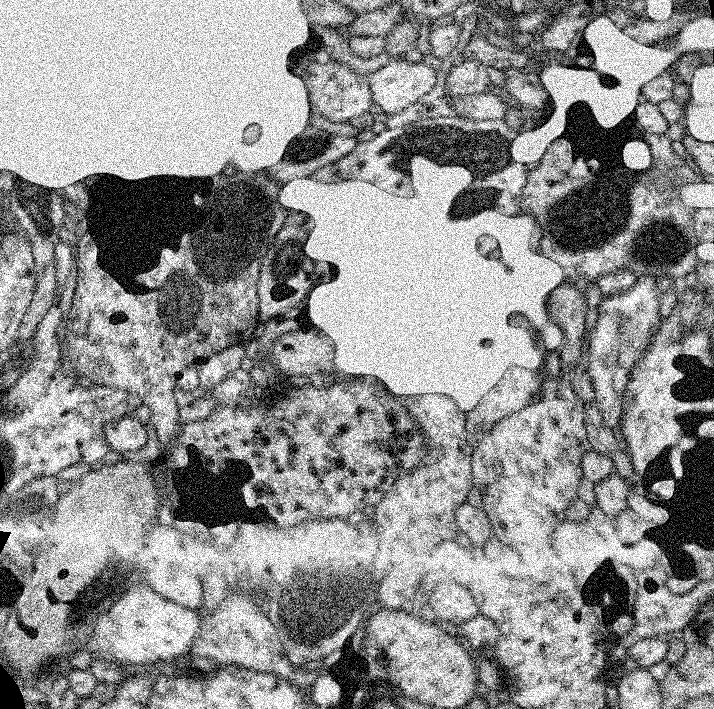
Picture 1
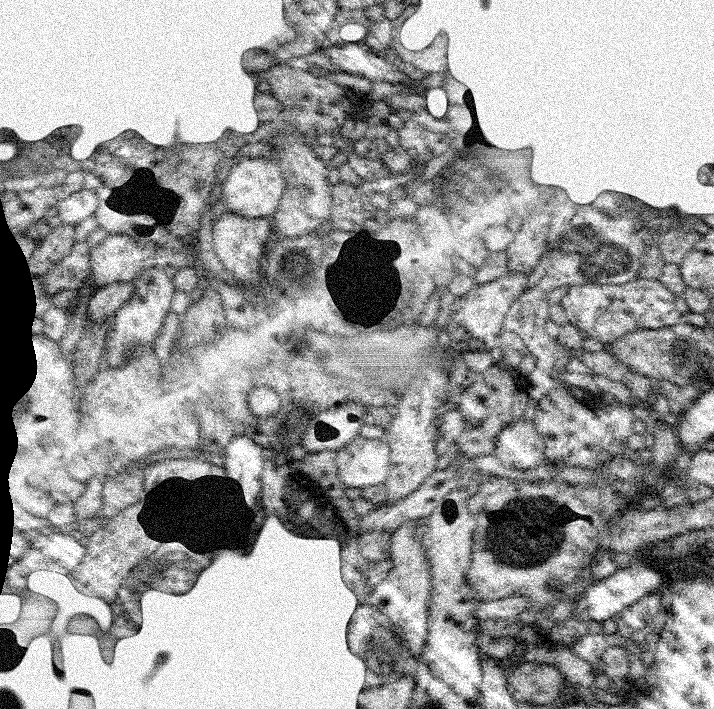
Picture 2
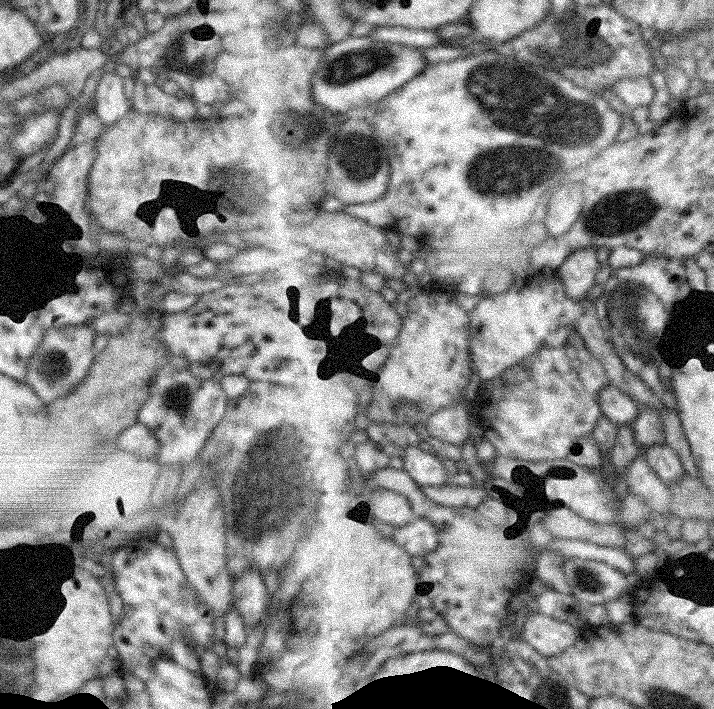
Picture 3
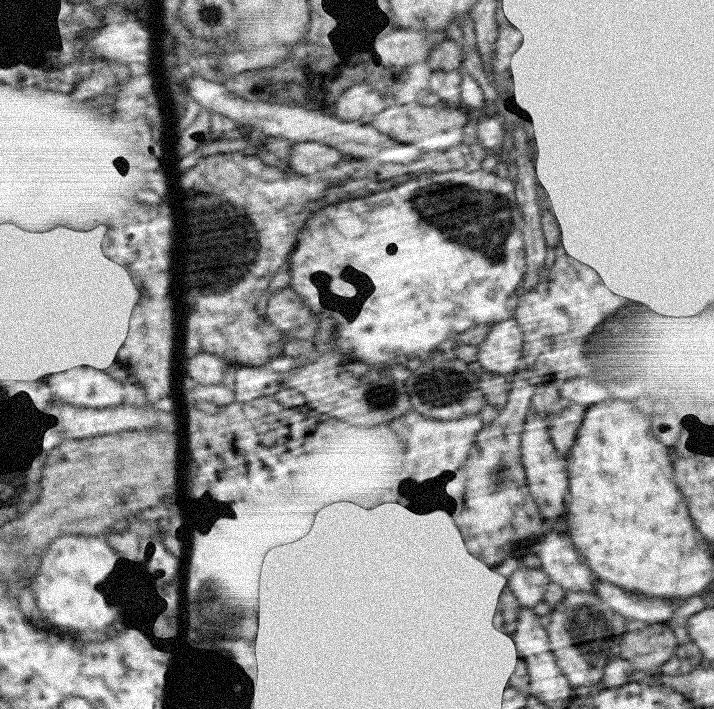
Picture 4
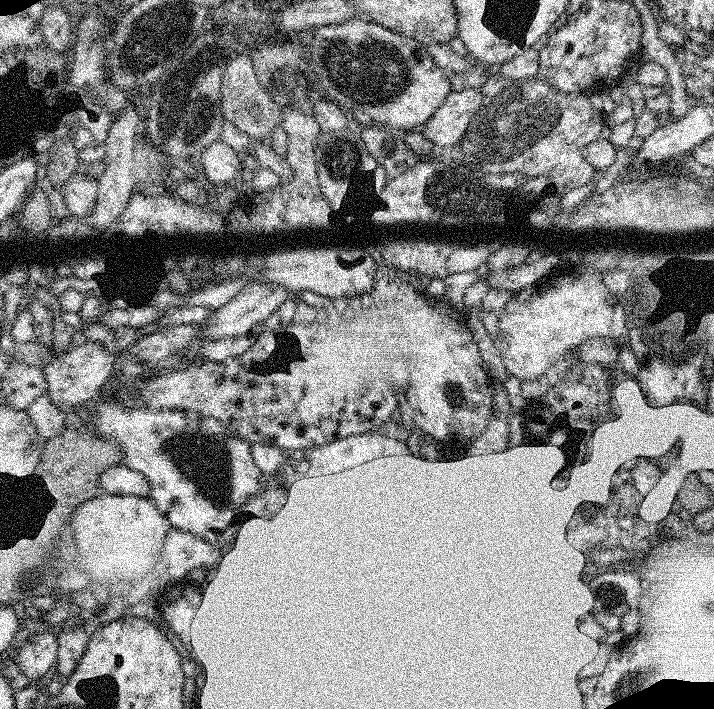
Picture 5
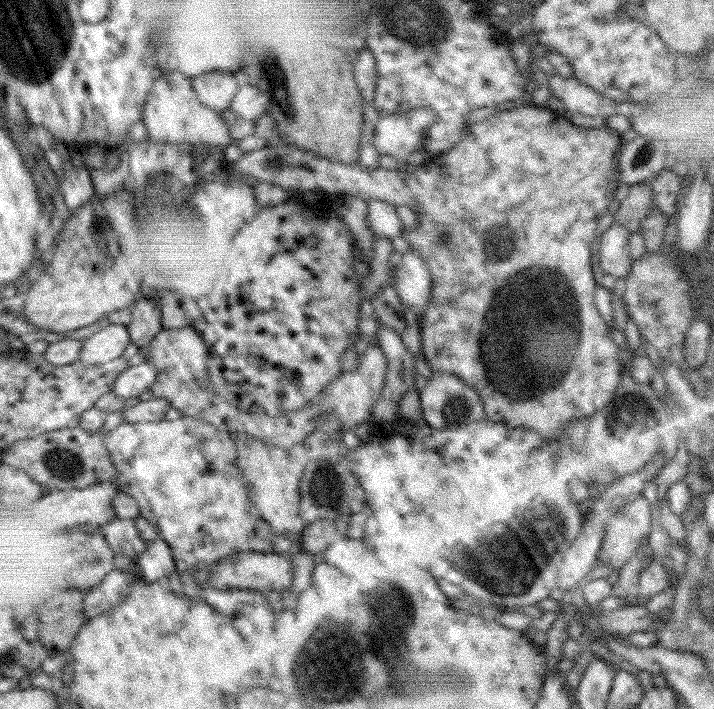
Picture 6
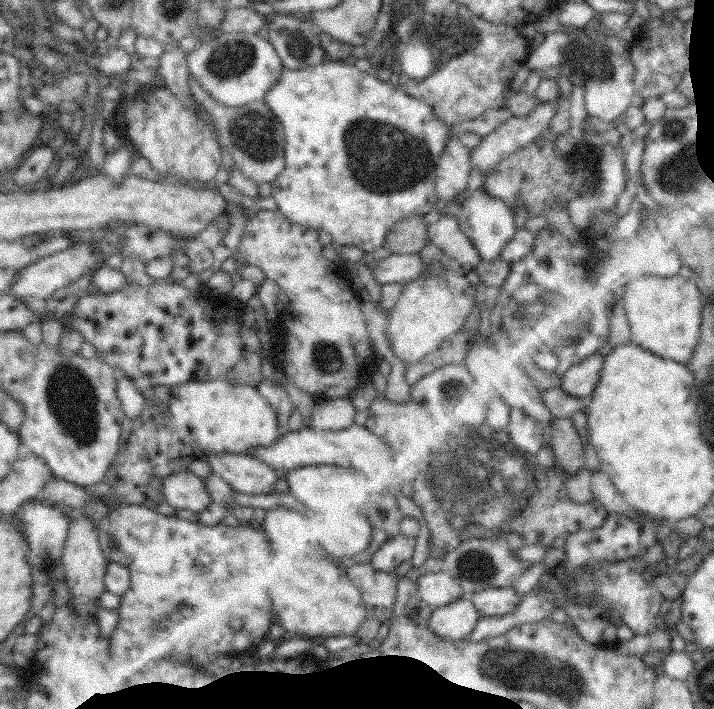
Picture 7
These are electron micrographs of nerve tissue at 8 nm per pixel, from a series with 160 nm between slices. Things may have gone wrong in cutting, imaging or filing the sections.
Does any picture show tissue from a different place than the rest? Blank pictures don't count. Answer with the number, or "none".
2

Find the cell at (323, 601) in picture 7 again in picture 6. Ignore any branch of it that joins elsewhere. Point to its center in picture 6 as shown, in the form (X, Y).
(96, 271)

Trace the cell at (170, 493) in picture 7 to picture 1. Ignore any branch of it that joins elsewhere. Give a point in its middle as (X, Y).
(400, 586)

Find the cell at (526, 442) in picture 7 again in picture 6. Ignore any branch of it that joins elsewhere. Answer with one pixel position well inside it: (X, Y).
(76, 560)

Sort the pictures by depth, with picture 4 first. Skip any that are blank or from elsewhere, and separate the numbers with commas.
4, 6, 1, 3, 5, 7

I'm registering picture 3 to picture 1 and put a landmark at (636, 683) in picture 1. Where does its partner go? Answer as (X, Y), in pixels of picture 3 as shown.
(553, 634)

